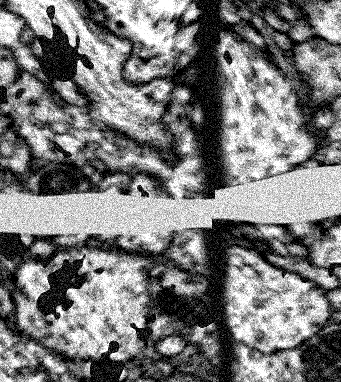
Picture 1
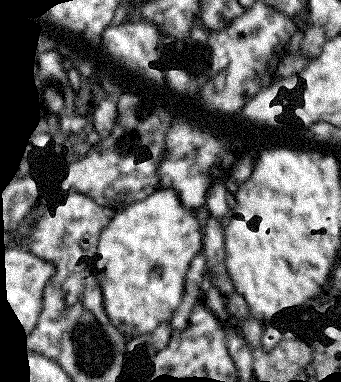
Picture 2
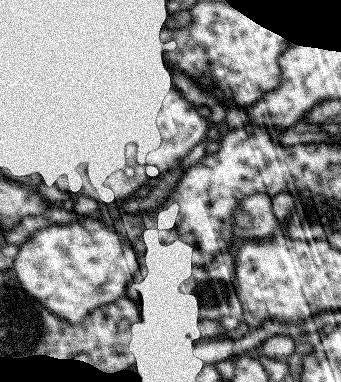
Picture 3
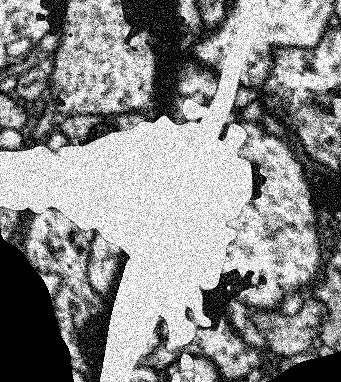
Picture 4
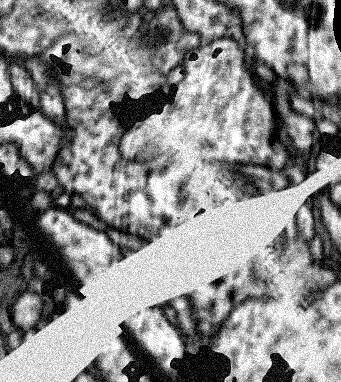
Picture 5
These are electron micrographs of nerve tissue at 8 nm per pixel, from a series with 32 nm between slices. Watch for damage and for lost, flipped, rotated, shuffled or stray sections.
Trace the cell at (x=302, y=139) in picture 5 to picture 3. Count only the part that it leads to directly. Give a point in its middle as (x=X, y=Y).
(x=279, y=346)

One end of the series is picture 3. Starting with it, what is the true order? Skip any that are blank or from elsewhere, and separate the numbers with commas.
3, 5, 4, 1, 2

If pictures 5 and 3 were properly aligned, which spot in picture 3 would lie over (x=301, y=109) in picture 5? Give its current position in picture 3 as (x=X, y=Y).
(x=296, y=351)

